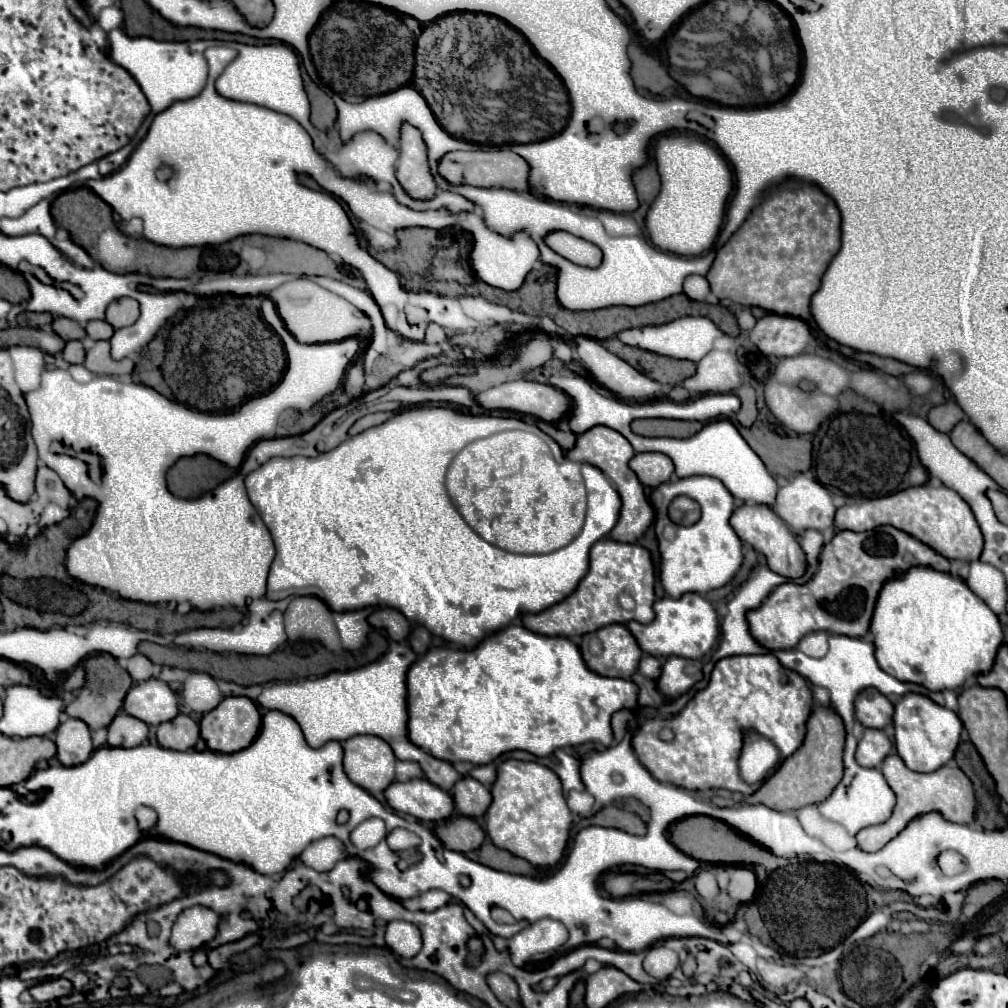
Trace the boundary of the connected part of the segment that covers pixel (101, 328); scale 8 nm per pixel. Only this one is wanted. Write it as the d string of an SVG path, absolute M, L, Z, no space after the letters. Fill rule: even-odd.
M92 320L86 324L86 332L92 340L110 340L114 334L114 328L106 320Z

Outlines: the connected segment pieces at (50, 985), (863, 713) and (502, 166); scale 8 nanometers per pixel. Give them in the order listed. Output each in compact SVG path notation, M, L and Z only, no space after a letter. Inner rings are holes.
M58 978L58 980L46 980L46 982L40 982L36 986L30 988L30 994L34 996L36 1002L48 1002L48 1000L56 1000L56 998L62 998L62 996L70 996L74 990L72 982L66 980L66 978Z
M866 688L854 702L856 718L866 728L886 728L892 722L894 706L892 702L880 694L876 688Z
M510 148L502 150L476 150L476 152L450 152L442 158L438 172L452 184L472 184L482 188L510 188L526 192L528 186L528 162L512 152Z

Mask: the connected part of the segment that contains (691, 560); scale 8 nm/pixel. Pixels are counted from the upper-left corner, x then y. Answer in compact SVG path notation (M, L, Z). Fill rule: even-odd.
M690 476L680 478L676 482L666 482L652 492L650 502L656 510L654 526L662 554L660 582L672 598L680 598L686 592L706 594L714 588L722 588L734 578L744 558L742 540L730 526L730 516L734 512L734 496L720 480L712 476ZM676 496L688 496L700 504L702 508L700 522L692 526L678 526L668 518L668 504Z

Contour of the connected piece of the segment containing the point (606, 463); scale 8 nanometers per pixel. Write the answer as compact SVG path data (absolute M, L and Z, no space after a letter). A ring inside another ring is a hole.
M596 426L596 428L590 428L588 432L580 434L576 440L576 446L570 452L566 452L566 456L574 462L588 462L588 464L600 468L616 484L616 490L622 498L622 510L620 510L620 518L618 518L616 526L612 528L610 536L614 540L624 540L624 542L636 542L654 520L654 510L644 496L644 488L642 488L638 476L628 466L628 462L632 460L634 454L636 452L634 452L632 444L624 436L620 436L620 432L616 432L608 426Z

